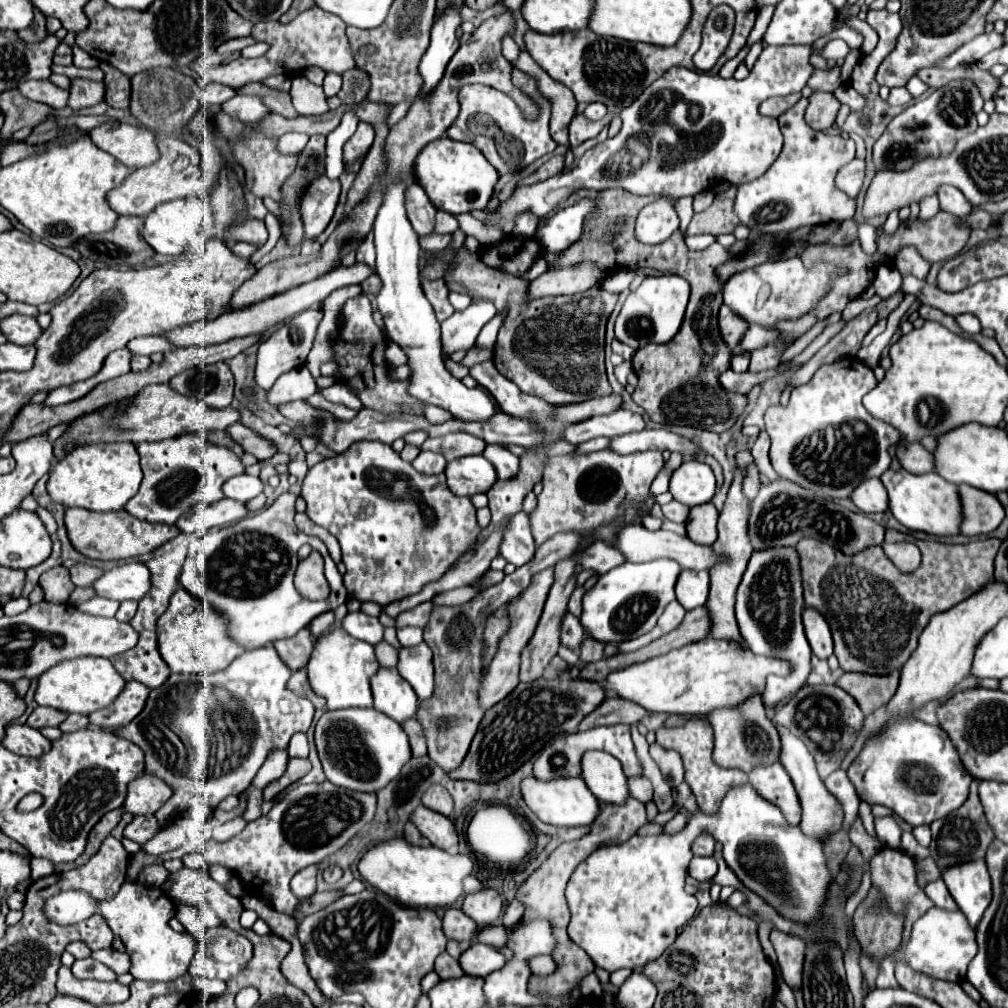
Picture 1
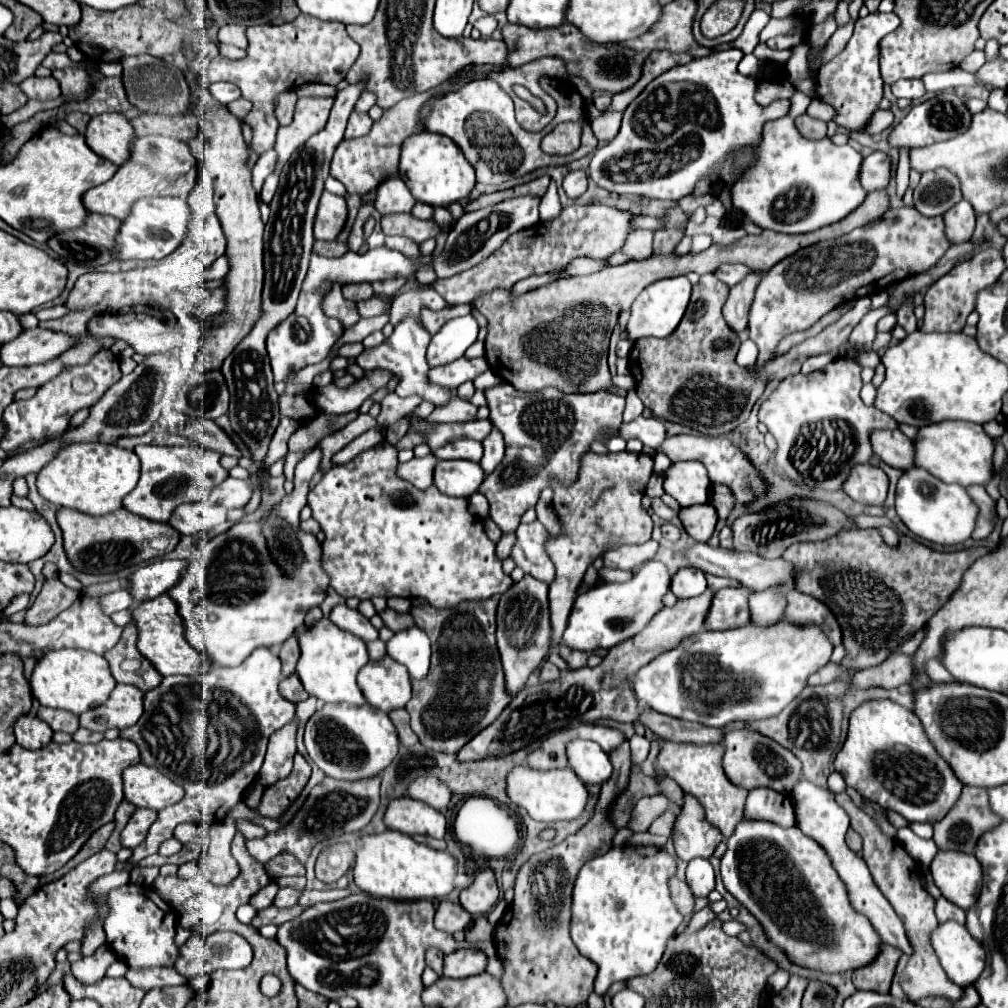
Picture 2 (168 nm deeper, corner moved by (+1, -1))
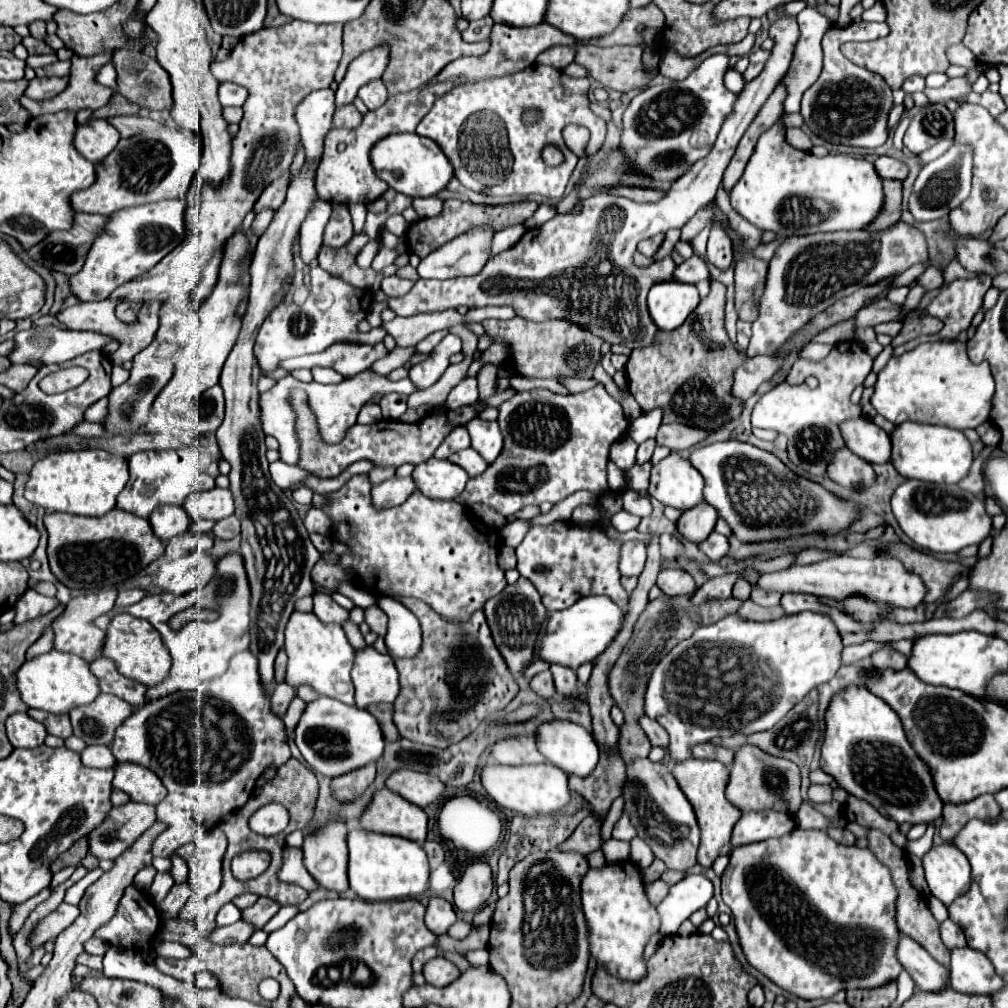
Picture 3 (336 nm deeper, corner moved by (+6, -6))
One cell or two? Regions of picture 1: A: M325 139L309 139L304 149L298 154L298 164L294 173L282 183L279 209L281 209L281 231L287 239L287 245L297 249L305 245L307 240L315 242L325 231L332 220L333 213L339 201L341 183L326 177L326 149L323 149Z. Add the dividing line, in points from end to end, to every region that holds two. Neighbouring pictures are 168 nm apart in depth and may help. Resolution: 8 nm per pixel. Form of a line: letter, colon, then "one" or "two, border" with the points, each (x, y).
A: two, border (325, 174), (317, 177), (307, 187), (299, 201), (300, 219), (307, 239)

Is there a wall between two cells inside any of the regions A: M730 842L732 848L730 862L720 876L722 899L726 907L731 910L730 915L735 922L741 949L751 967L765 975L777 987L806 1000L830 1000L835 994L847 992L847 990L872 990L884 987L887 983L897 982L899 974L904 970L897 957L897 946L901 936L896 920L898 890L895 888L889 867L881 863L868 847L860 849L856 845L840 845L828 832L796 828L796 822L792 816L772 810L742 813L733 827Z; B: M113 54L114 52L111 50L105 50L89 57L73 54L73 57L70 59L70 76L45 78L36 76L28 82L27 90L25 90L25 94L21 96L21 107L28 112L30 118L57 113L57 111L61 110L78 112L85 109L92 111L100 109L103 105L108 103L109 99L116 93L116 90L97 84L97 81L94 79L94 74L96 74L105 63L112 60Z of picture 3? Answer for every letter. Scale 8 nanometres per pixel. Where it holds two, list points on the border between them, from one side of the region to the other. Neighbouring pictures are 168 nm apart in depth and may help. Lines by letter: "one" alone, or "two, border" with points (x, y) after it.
A: two, border (796, 828), (793, 828), (783, 836), (749, 842), (732, 849)
B: two, border (70, 76), (67, 85), (59, 93), (48, 99), (34, 99), (24, 94)

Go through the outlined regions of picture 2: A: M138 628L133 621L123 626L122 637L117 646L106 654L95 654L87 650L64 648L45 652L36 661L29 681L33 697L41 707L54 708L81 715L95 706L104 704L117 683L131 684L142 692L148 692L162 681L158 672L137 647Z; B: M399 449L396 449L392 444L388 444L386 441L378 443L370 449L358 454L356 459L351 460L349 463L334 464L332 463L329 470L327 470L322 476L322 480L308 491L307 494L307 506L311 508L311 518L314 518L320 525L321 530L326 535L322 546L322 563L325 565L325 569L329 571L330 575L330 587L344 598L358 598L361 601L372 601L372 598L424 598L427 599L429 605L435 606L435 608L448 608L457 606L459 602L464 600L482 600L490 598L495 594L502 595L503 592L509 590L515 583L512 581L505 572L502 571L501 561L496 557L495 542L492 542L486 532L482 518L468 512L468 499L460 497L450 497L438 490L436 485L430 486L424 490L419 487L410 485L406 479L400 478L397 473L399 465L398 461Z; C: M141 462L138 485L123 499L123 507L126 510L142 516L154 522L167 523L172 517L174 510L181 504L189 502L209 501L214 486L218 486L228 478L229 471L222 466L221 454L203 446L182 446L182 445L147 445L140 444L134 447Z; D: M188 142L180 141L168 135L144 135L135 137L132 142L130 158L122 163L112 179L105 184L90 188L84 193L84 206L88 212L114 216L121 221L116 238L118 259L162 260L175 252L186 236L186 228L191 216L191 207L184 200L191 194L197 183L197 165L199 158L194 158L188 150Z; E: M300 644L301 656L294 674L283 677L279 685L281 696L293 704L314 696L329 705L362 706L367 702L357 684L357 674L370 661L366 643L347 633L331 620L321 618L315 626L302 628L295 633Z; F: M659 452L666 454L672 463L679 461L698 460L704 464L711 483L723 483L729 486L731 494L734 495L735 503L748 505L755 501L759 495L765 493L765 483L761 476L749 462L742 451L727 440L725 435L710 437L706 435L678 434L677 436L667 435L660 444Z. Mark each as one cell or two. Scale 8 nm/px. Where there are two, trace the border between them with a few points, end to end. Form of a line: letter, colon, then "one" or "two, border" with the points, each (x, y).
A: two, border (103, 655), (109, 669), (116, 683)
B: one
C: one
D: two, border (183, 198), (179, 196), (142, 197), (131, 206), (129, 214), (121, 221)
E: two, border (294, 673), (298, 676), (303, 689), (309, 696)
F: one

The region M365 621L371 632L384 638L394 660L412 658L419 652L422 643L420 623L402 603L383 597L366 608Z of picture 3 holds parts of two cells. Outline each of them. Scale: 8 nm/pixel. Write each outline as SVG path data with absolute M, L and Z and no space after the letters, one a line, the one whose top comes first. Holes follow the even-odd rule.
M390 597L376 603L388 617L387 633L384 636L390 657L412 658L419 652L422 643L420 623L410 609Z
M377 604L367 607L365 610L365 621L370 627L371 632L384 638L388 628L388 617Z

